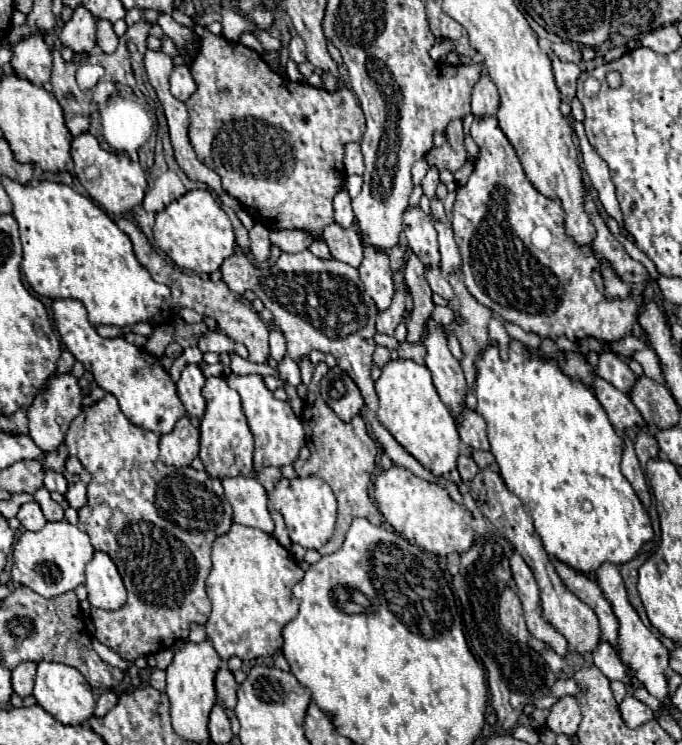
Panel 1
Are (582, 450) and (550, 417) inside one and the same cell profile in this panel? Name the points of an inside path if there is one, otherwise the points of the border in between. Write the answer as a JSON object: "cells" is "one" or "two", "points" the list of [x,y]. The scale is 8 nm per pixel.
{"cells":"one","points":[[582,449]]}

